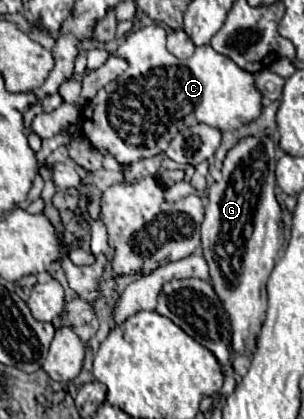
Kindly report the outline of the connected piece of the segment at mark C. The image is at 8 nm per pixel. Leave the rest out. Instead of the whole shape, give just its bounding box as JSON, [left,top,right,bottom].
[79,23,263,163]

